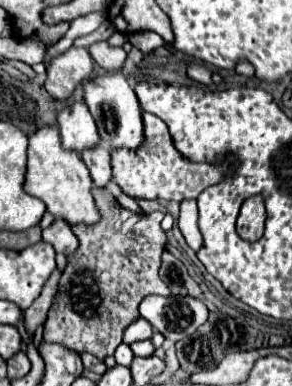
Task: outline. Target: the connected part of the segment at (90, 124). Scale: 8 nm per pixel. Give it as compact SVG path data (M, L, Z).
M75 103L73 107L61 111L57 115L59 131L61 131L61 143L69 151L85 151L99 145L99 133L97 125L87 109L85 103Z

